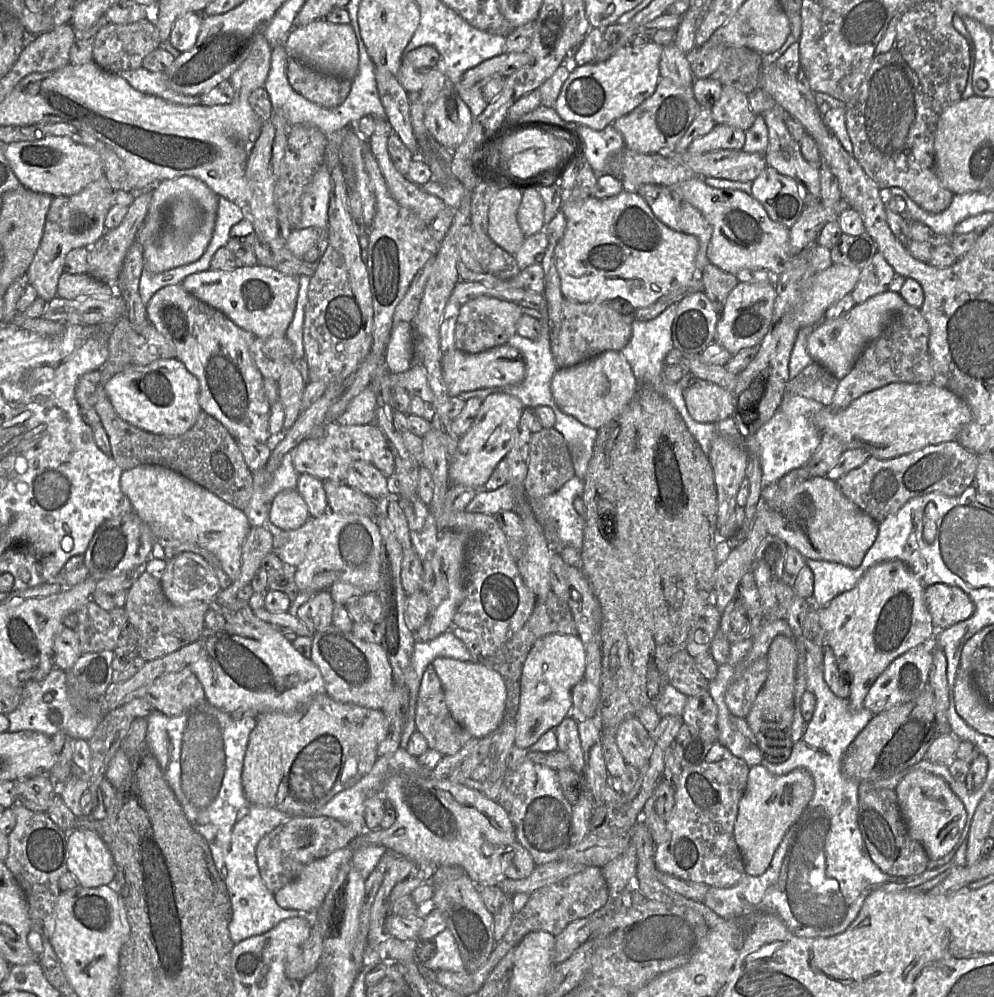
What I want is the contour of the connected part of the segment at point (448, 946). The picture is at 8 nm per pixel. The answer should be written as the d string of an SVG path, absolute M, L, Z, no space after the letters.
M448 928L434 938L436 952L424 962L424 966L432 971L448 970L455 973L468 973L465 969L456 941Z

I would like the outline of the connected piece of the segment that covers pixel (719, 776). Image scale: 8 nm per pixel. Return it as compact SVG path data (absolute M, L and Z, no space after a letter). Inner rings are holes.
M735 756L682 768L675 791L675 806L666 821L667 840L655 849L658 871L719 888L732 887L746 874L734 837L734 824L748 773L747 763Z

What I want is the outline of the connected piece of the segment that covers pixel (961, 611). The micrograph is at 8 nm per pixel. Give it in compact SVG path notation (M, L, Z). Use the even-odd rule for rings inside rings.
M941 583L925 587L924 601L937 630L947 629L974 613L975 606L960 588Z

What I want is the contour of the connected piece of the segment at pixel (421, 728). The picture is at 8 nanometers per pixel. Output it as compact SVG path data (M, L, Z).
M433 664L428 665L420 682L415 725L416 730L426 739L429 748L438 751L443 756L454 755L471 739L470 733L452 717Z

